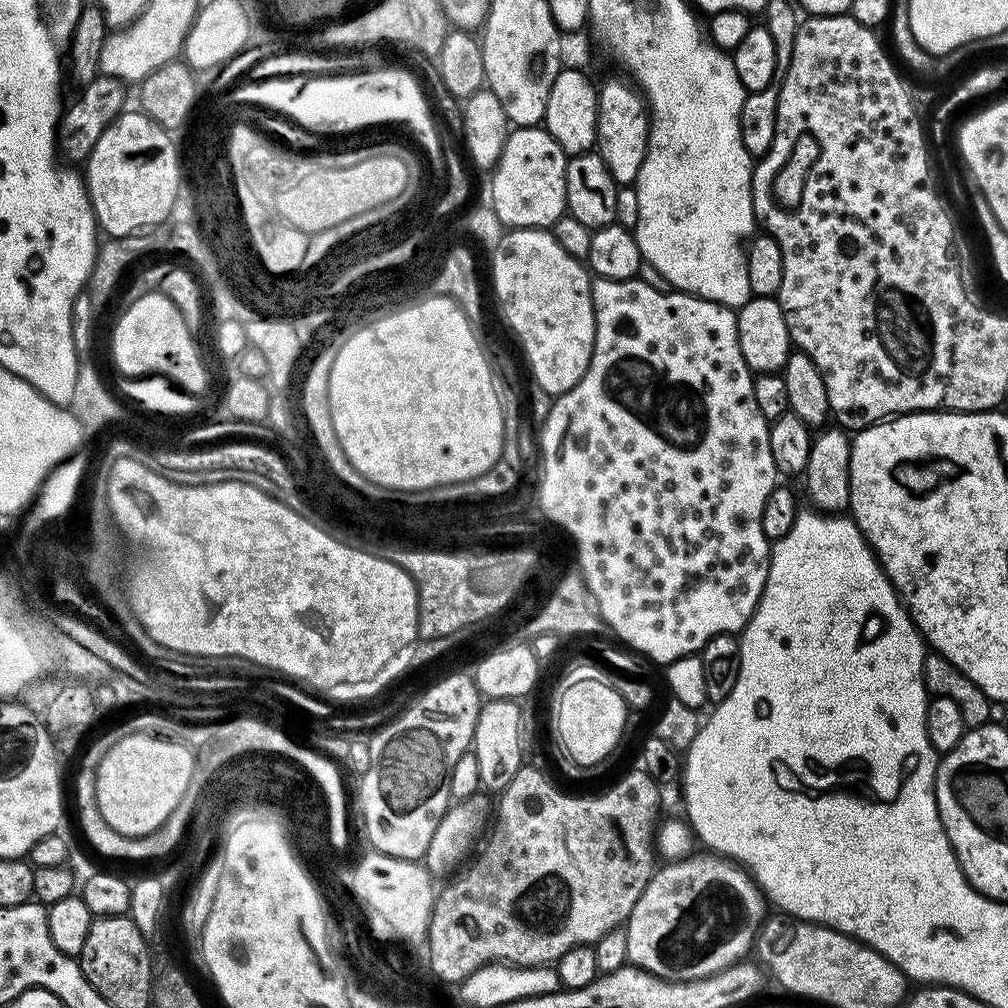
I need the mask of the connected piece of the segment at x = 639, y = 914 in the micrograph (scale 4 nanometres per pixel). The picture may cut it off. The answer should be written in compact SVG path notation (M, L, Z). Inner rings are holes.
M708 850L701 853L701 856L689 854L669 859L664 862L668 864L661 868L659 865L626 921L629 961L660 979L690 982L718 974L738 964L753 951L756 935L769 915L769 901L760 885L745 869L726 856Z

